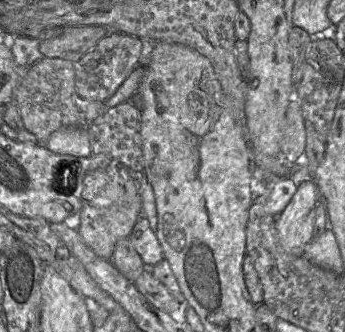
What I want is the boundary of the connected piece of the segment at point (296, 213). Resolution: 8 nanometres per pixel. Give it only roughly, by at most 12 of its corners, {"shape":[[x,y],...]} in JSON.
{"shape":[[303,180],[275,226],[281,246],[302,255],[321,200]]}

